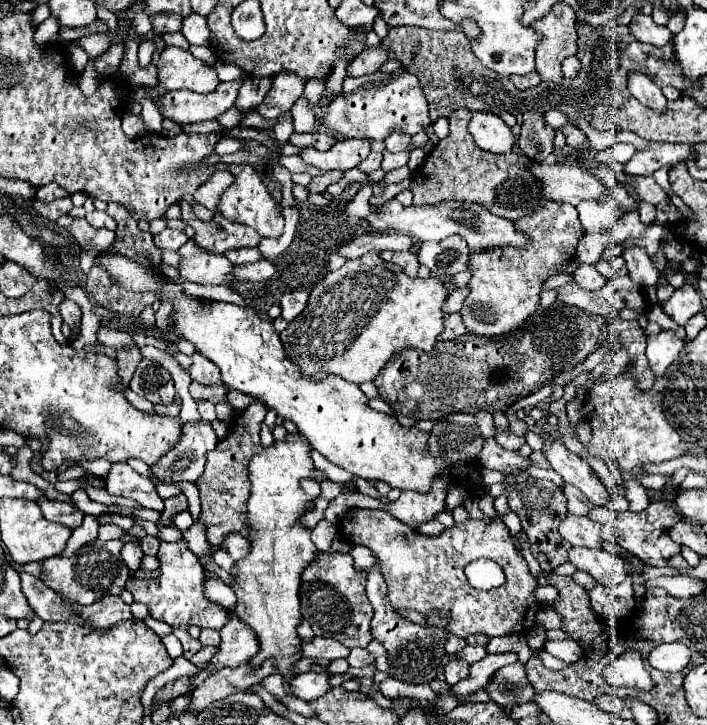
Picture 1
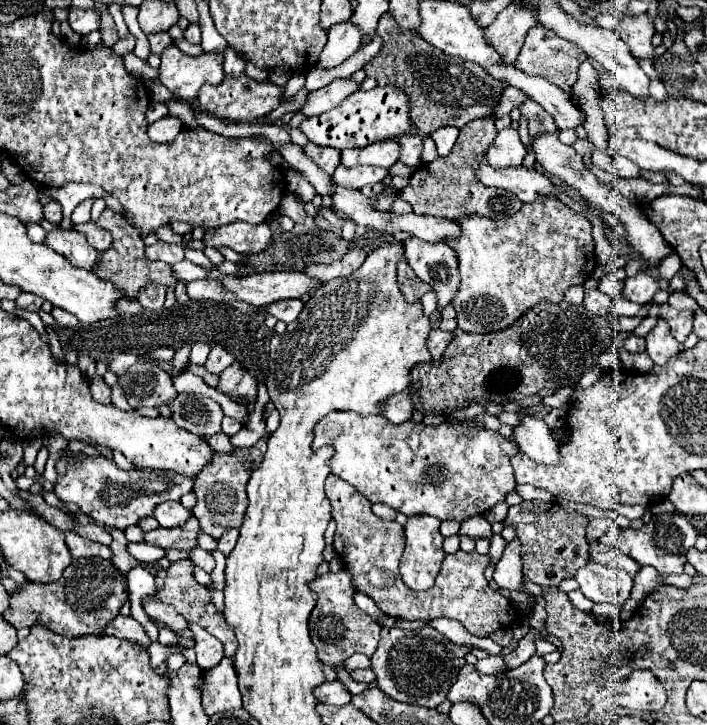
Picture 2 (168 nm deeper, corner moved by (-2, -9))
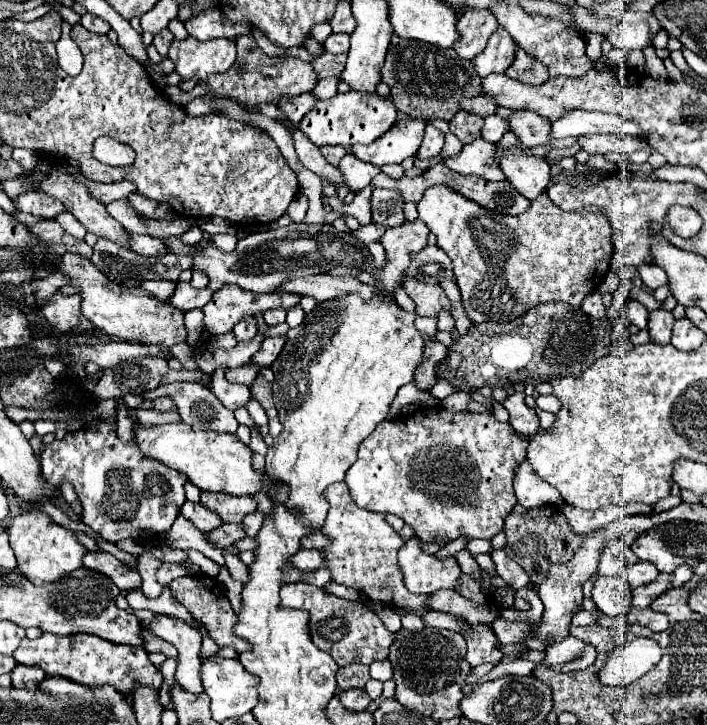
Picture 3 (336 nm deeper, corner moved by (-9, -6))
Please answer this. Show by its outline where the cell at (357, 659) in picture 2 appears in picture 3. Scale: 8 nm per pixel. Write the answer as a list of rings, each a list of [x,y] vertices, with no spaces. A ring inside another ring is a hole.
[[[385,659],[381,663],[373,663],[371,665],[371,677],[377,681],[389,681],[393,677],[393,667],[391,663]]]

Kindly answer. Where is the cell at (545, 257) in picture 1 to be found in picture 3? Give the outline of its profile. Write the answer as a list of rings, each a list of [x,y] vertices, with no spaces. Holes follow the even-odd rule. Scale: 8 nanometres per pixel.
[[[447,185],[431,187],[423,199],[417,203],[419,219],[429,227],[429,231],[437,237],[437,245],[449,255],[453,263],[455,281],[461,289],[463,309],[471,323],[509,323],[521,317],[525,311],[539,303],[567,303],[575,309],[581,307],[583,299],[597,291],[599,283],[609,271],[609,263],[615,253],[615,233],[613,223],[601,215],[591,211],[575,211],[565,213],[555,207],[547,193],[543,193],[531,207],[517,215],[495,213],[491,209],[483,209],[475,201],[463,197]]]

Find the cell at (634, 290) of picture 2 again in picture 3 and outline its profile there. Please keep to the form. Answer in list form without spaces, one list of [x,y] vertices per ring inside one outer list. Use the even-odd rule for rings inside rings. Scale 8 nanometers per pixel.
[[[627,299],[621,315],[627,317],[629,323],[633,323],[635,327],[647,329],[647,315],[649,315],[649,311],[647,311],[641,303],[637,303],[637,301],[633,301],[633,299]]]

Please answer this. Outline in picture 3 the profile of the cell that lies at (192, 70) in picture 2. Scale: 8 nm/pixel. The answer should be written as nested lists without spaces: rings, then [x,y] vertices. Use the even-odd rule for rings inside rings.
[[[195,37],[175,39],[169,47],[169,59],[175,61],[175,71],[183,79],[207,79],[211,73],[227,71],[235,61],[235,41],[213,39],[197,41]]]

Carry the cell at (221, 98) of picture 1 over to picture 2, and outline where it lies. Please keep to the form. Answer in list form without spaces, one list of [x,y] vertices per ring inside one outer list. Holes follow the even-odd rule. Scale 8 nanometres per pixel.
[[[246,74],[240,76],[226,76],[220,86],[204,86],[200,90],[198,98],[198,108],[210,116],[216,116],[218,120],[228,120],[228,122],[254,122],[274,108],[280,106],[280,96],[282,88],[272,84],[272,82],[256,82]]]

